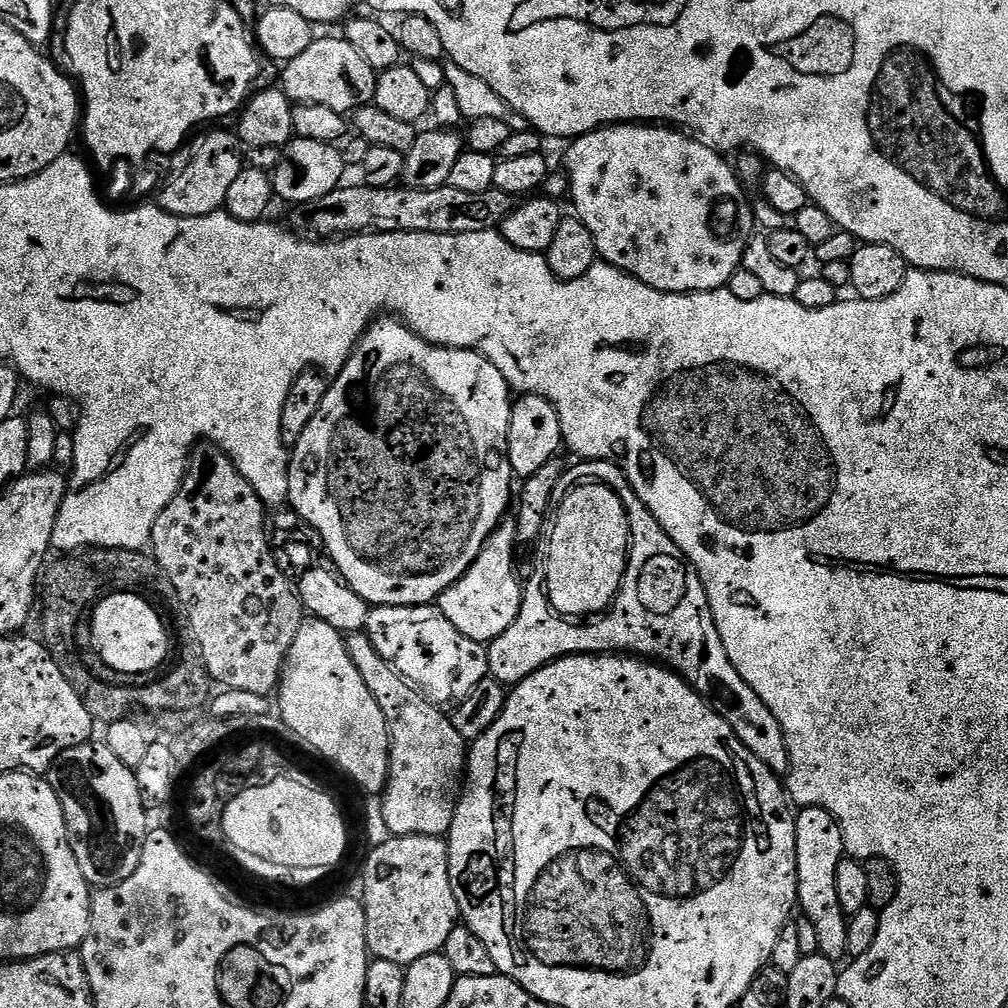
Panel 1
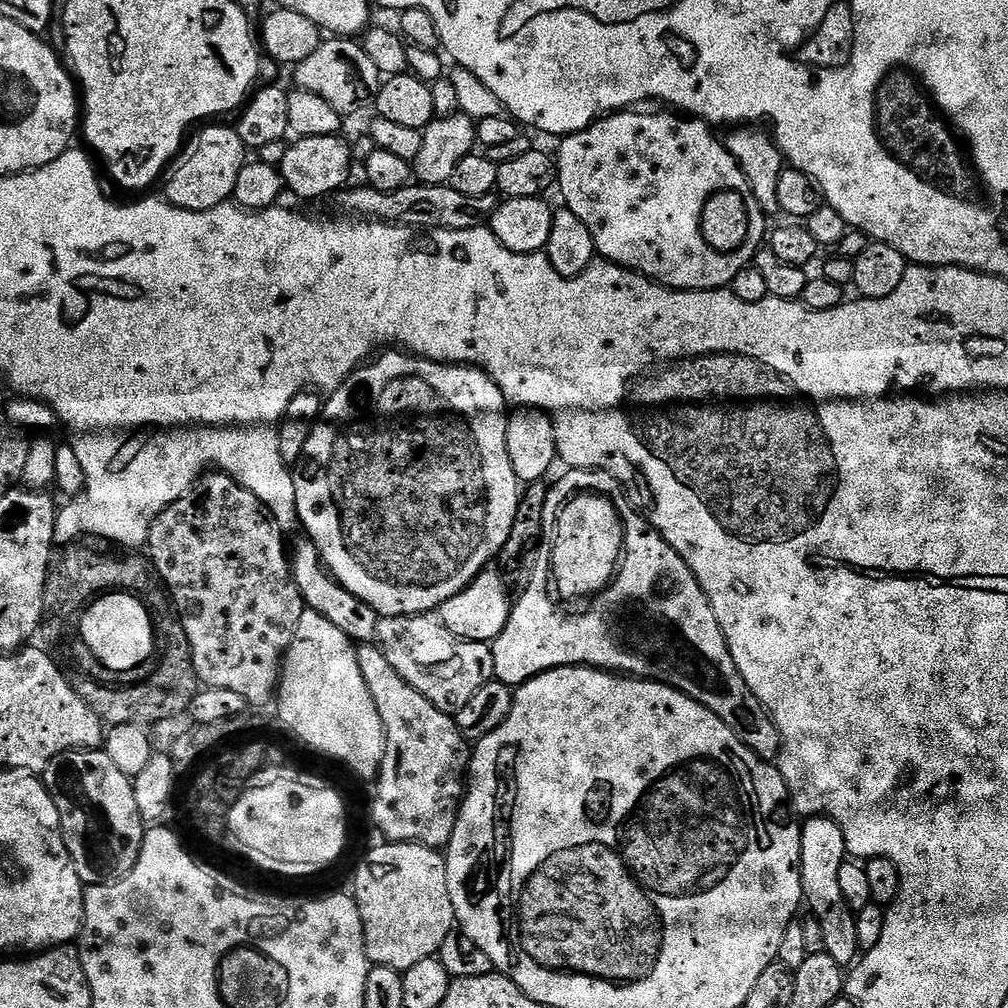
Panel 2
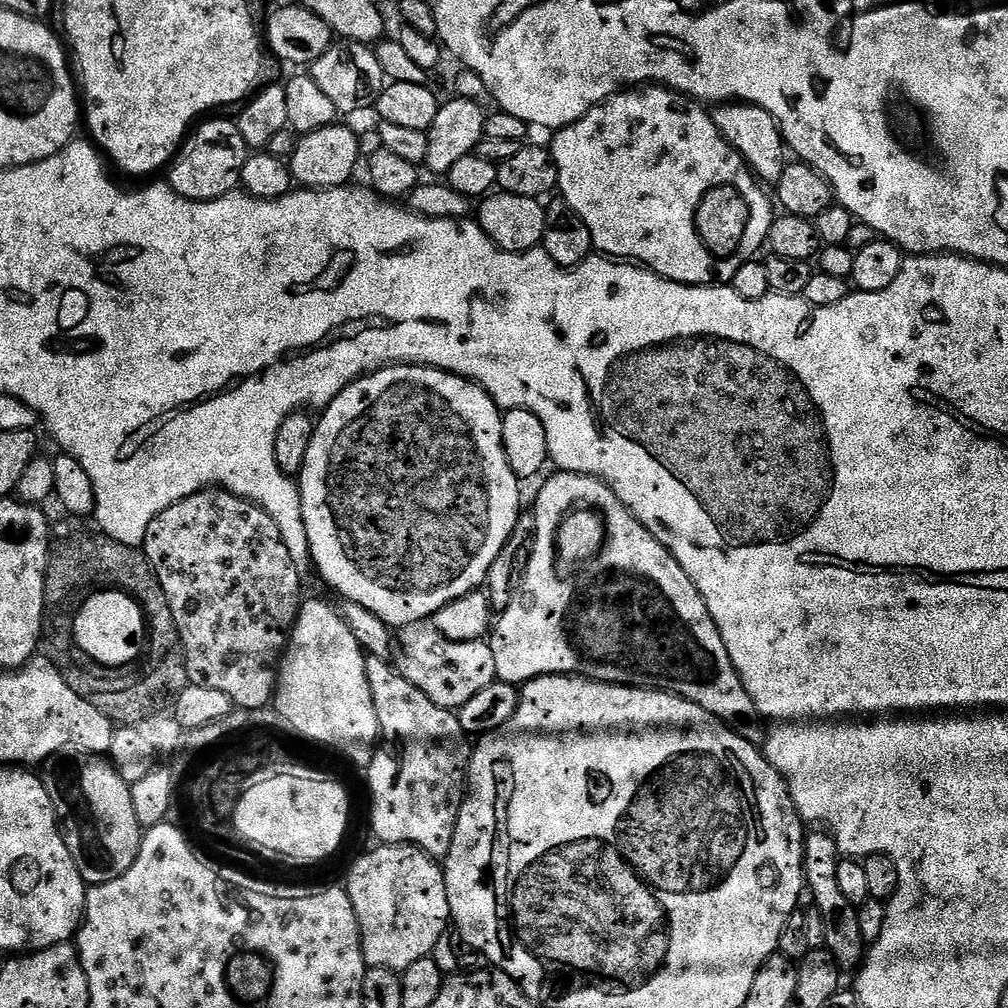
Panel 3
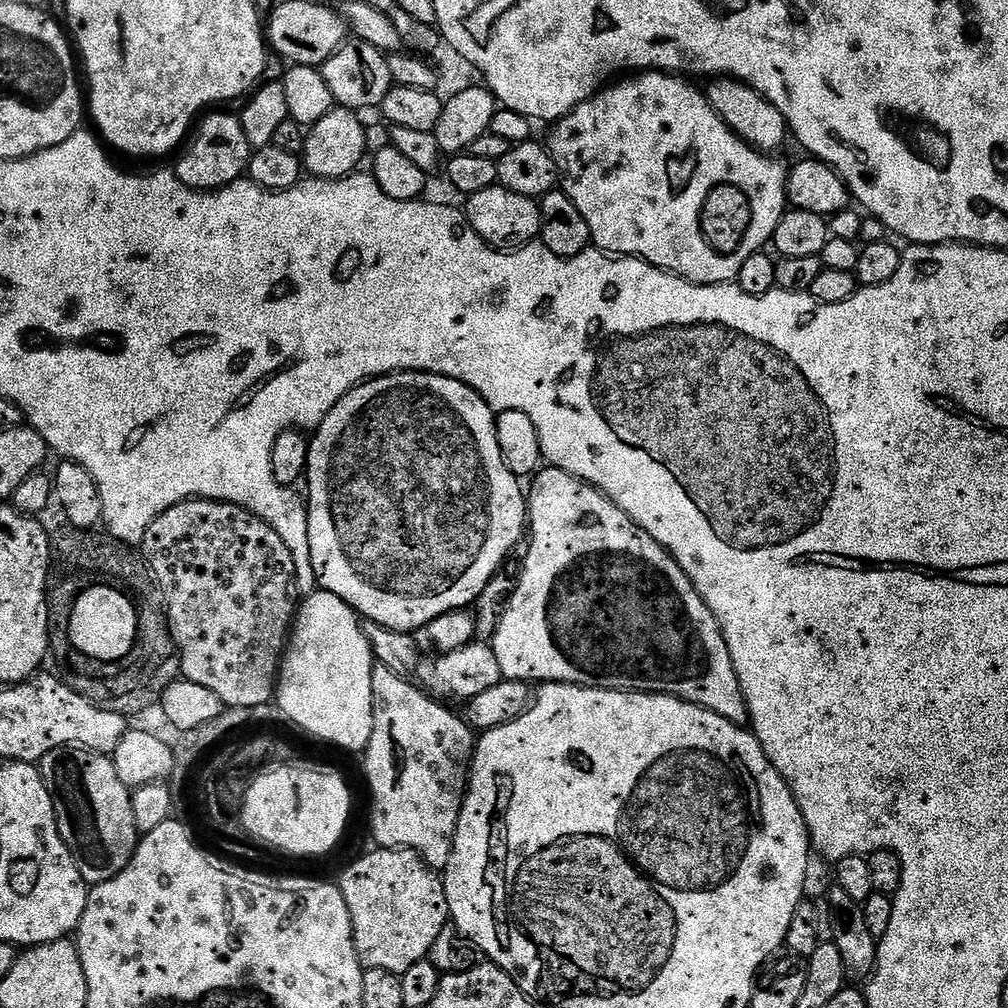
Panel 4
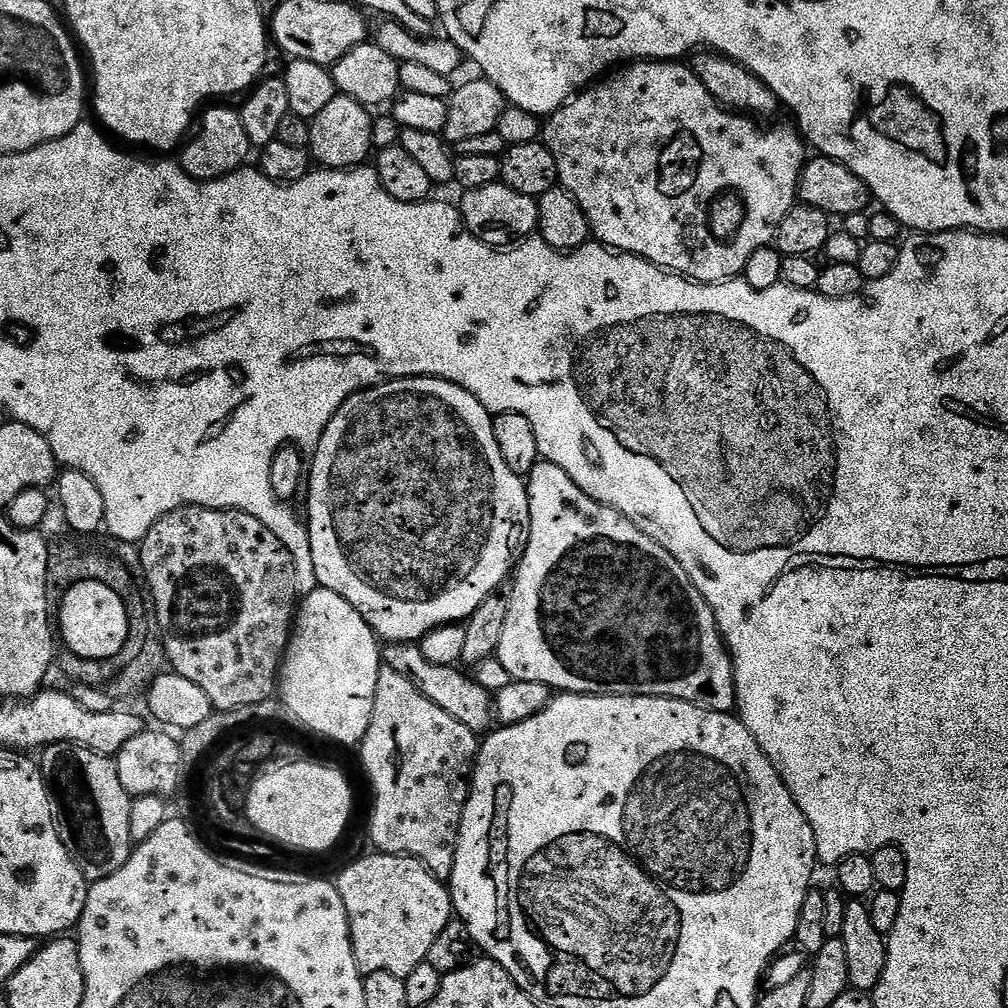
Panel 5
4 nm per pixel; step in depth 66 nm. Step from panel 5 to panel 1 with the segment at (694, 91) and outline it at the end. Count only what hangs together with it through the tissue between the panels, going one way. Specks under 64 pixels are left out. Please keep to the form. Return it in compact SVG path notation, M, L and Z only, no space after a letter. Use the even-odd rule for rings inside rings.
M621 122L618 124L610 124L602 128L595 128L595 130L588 132L584 136L575 137L575 139L573 139L569 144L572 145L570 145L568 148L568 184L570 187L572 187L572 204L574 207L576 207L574 212L578 219L580 219L581 222L583 222L584 225L590 230L590 234L596 243L596 251L599 259L603 261L603 263L612 264L615 266L615 268L620 268L623 270L623 272L628 272L631 276L637 276L638 279L641 280L641 282L643 282L646 286L657 288L660 292L714 292L723 289L725 285L727 285L729 278L733 276L737 268L741 267L744 258L744 251L746 250L746 246L748 244L738 244L738 248L736 248L736 246L718 244L718 242L714 242L714 240L712 240L712 236L710 236L710 232L708 232L706 216L708 216L708 206L710 206L710 202L712 202L716 196L724 196L724 194L738 194L738 190L734 190L734 186L738 186L739 184L734 184L734 182L742 182L740 177L737 176L735 167L733 167L731 163L727 164L727 162L720 157L723 155L721 155L717 149L709 146L703 139L689 134L687 131L677 130L672 126L657 126L652 122Z

